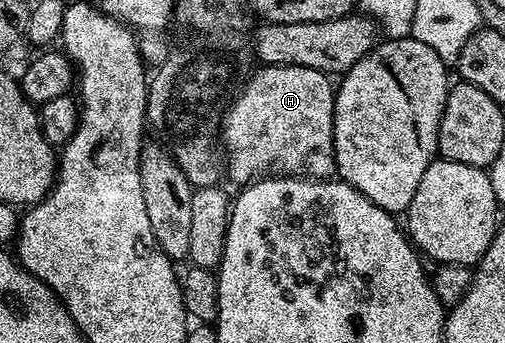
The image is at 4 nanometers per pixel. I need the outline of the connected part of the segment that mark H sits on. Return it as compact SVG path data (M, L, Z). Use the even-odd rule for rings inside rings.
M269 67L258 68L260 71L243 87L243 92L235 99L235 104L221 119L221 143L225 148L225 175L229 180L246 185L264 177L310 177L312 179L330 179L336 174L335 146L333 145L333 121L335 120L335 87L326 74L312 67Z

